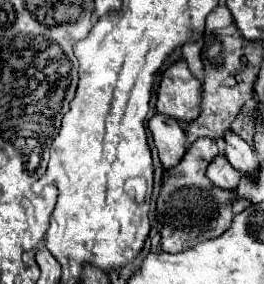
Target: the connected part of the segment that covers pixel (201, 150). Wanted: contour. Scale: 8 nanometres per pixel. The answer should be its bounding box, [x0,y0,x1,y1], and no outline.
[156,137,248,253]

